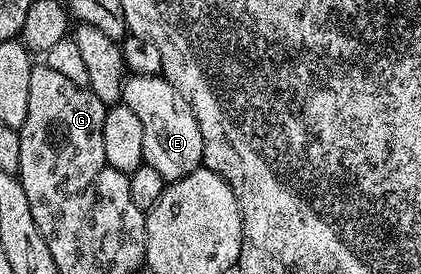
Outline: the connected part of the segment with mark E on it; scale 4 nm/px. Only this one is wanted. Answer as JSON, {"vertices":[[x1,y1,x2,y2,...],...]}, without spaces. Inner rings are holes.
{"vertices":[[161,74,152,76,127,75,121,85,121,103,126,104,136,114,136,118,140,118,144,130,145,163,150,164,152,170,160,170,160,174,167,182,184,178,196,169,203,167,204,142,200,134,200,126,192,114,192,106,182,97,182,92,176,90,176,86,172,86,166,81,165,76]]}

